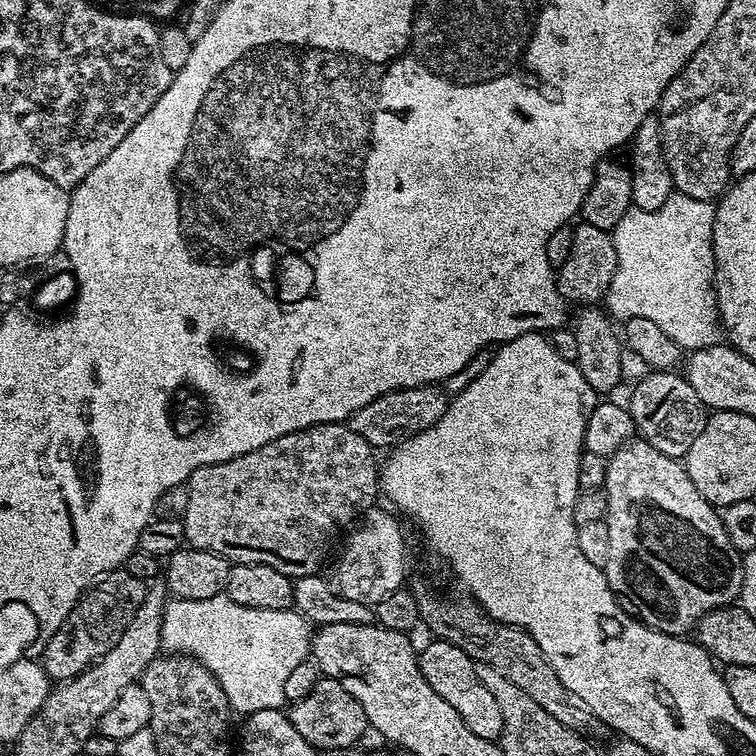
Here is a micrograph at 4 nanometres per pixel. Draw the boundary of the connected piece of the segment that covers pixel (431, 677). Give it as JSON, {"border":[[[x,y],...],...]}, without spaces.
{"border":[[[439,638],[429,639],[429,644],[419,649],[418,659],[422,678],[430,682],[430,686],[437,694],[450,702],[454,710],[458,710],[462,722],[466,722],[467,728],[473,734],[478,734],[478,738],[499,741],[502,734],[502,710],[498,710],[498,702],[486,686],[482,686],[482,678],[478,678],[476,673],[477,663],[471,660],[458,646],[454,646],[449,640]]]}

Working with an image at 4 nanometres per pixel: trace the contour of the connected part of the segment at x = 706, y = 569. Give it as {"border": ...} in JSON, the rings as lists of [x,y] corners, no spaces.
{"border":[[[633,438],[607,461],[603,489],[608,499],[610,559],[603,568],[604,577],[617,597],[627,601],[648,627],[671,636],[687,637],[710,610],[727,608],[739,597],[744,585],[743,555],[730,542],[723,515],[702,498],[677,457],[654,450],[642,438]]]}

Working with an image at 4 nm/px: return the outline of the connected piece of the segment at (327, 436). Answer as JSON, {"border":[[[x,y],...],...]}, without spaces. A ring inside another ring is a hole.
{"border":[[[347,423],[319,424],[310,426],[306,430],[298,430],[294,434],[282,434],[282,438],[278,438],[274,442],[266,442],[266,446],[258,446],[258,450],[250,450],[250,454],[230,458],[230,462],[202,466],[198,470],[194,470],[194,474],[190,474],[190,478],[186,482],[188,497],[186,498],[186,514],[182,521],[185,541],[198,550],[225,556],[232,564],[274,566],[274,570],[282,570],[282,574],[293,578],[317,575],[321,571],[320,563],[327,558],[328,551],[331,550],[332,543],[336,540],[336,535],[340,531],[343,533],[349,526],[355,525],[364,513],[377,503],[380,473],[378,460],[376,464],[376,456],[377,453],[368,445],[366,438],[362,438],[362,434],[354,434],[354,430],[350,430]]]}

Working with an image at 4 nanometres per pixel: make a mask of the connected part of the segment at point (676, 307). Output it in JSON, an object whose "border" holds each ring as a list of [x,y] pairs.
{"border":[[[679,194],[672,195],[665,204],[658,206],[658,210],[647,212],[633,206],[628,209],[626,214],[622,214],[622,222],[618,222],[618,226],[611,231],[614,250],[618,254],[618,266],[614,270],[614,278],[608,287],[606,297],[607,311],[620,322],[629,320],[630,318],[647,318],[650,322],[658,325],[664,333],[670,334],[670,338],[674,338],[674,342],[681,350],[692,351],[721,343],[725,339],[725,335],[724,325],[720,323],[720,306],[716,303],[716,259],[714,258],[714,250],[712,249],[712,231],[714,230],[715,217],[716,204],[713,201],[699,200],[698,198],[690,198],[689,196]]]}

